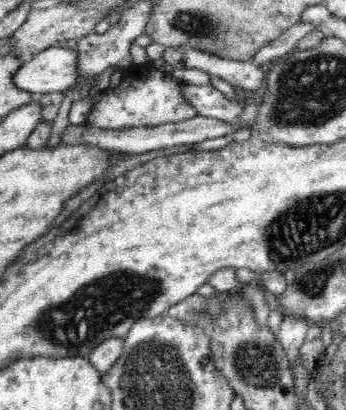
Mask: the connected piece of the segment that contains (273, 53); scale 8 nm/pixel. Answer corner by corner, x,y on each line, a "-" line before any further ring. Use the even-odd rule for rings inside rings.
299,22
293,24
290,29
283,31
275,40
272,40
265,47
261,47
259,52
253,56
252,60
257,67
266,69
269,64
275,62
283,55
287,56
289,51
294,51
298,40
301,40
305,35
315,29
315,26
310,22

